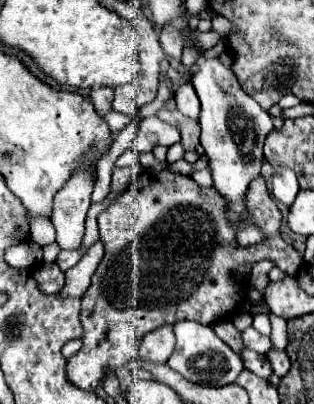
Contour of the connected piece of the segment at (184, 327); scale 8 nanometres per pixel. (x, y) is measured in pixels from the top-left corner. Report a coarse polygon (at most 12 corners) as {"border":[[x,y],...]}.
{"border":[[174,324],[168,366],[204,386],[236,382],[242,360],[210,326]]}

